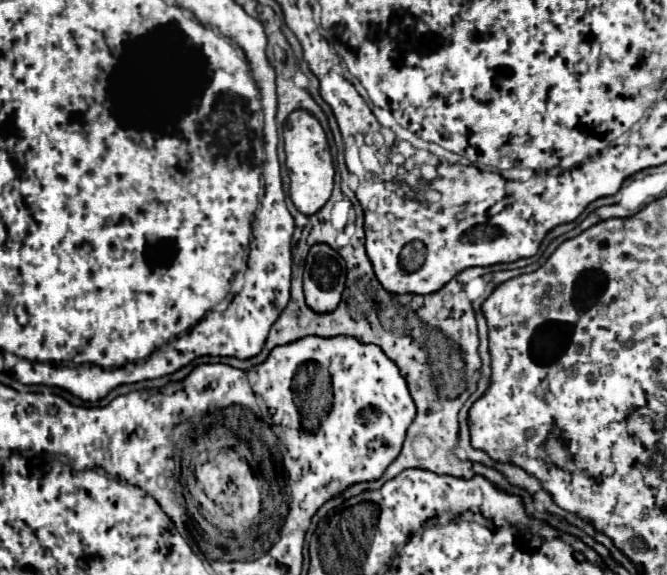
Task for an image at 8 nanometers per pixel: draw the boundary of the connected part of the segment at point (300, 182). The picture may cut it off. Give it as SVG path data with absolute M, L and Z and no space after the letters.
M295 111L287 119L283 137L285 137L287 169L289 169L289 177L291 177L289 197L303 215L315 215L329 201L334 186L335 170L325 131L311 113Z

